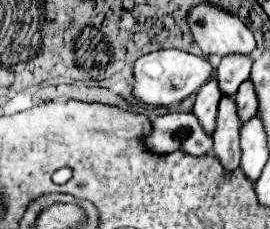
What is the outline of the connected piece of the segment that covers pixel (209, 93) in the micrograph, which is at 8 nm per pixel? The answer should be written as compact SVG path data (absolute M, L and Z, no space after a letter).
M216 80L206 82L196 96L194 102L194 110L192 114L198 118L200 126L204 128L204 132L212 134L216 128L216 112L218 112L218 102L220 102L220 90Z

